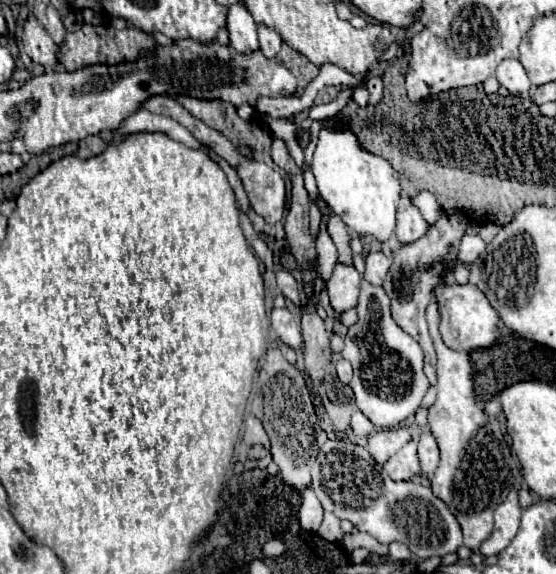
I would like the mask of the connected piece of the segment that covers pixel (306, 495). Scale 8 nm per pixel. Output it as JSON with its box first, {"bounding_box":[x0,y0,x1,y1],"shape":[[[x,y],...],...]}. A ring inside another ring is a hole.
{"bounding_box":[299,488,323,532],"shape":[[[303,488],[301,490],[301,508],[299,508],[299,522],[301,522],[301,528],[305,530],[311,530],[311,532],[317,532],[319,526],[321,526],[321,520],[323,520],[323,508],[321,508],[321,502],[317,500],[313,488]]]}

